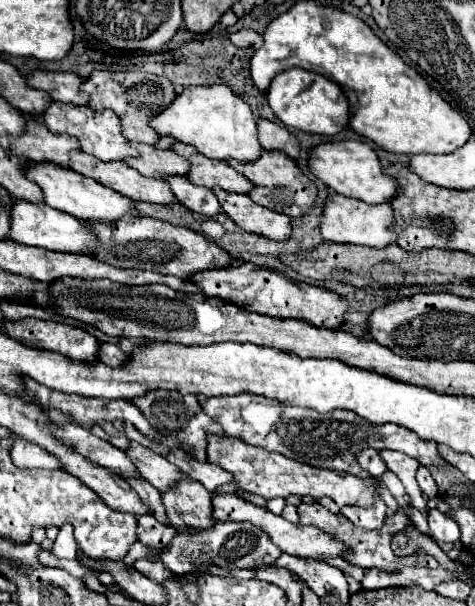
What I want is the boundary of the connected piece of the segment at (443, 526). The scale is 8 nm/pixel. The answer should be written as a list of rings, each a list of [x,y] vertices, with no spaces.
[[[429,510],[429,528],[439,542],[457,542],[459,540],[457,522],[451,516],[441,514],[439,510]]]

